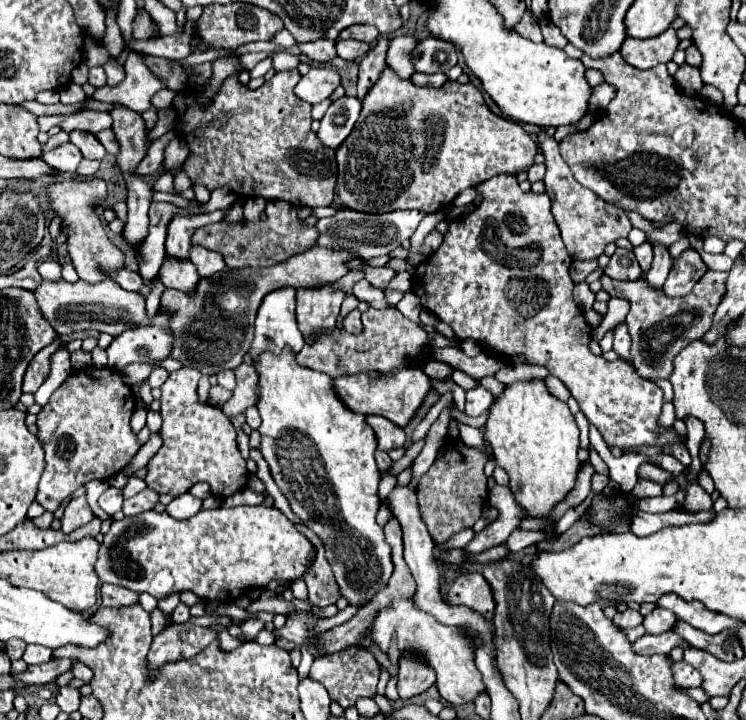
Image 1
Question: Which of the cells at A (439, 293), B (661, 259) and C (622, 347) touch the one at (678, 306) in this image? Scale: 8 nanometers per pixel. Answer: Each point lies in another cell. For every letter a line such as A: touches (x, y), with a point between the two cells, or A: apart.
A: touches (639, 374)
B: touches (649, 286)
C: touches (630, 340)

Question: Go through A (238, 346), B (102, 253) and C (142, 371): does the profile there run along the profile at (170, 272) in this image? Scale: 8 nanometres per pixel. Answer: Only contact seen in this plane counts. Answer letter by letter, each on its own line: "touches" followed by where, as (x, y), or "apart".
A: touches (184, 290)
B: apart
C: apart

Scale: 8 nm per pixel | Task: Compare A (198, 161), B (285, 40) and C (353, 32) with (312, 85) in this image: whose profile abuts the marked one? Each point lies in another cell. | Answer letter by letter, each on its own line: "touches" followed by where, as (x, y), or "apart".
A: touches (298, 95)
B: apart
C: apart

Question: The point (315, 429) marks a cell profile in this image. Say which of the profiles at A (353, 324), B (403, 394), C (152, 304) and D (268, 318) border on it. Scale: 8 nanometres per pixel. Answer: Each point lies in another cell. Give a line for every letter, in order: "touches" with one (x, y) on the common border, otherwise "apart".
A: apart
B: touches (345, 402)
C: apart
D: touches (275, 351)

